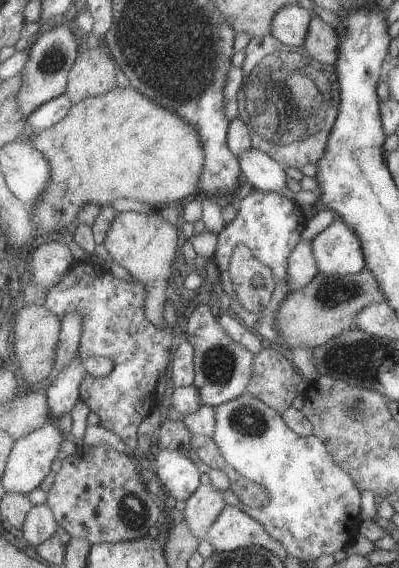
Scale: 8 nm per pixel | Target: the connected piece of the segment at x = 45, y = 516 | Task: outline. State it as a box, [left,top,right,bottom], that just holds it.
[22,505,60,548]

